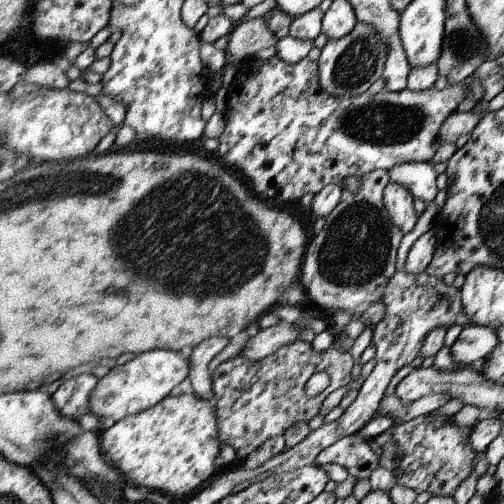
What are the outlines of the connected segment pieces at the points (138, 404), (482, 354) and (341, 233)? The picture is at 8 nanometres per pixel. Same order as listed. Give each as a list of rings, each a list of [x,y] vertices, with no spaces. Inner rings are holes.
[[[169,349],[144,352],[134,360],[110,369],[110,373],[99,380],[89,401],[90,413],[99,416],[102,425],[106,418],[114,418],[116,422],[126,416],[145,412],[157,406],[165,397],[176,393],[178,387],[187,382],[190,368],[186,352]]]
[[[467,325],[451,347],[452,357],[462,364],[476,364],[496,349],[500,340],[494,329],[483,325]]]
[[[378,170],[367,173],[363,178],[362,190],[351,194],[344,189],[342,200],[326,217],[322,232],[310,241],[305,251],[300,283],[307,297],[326,310],[342,310],[350,315],[362,315],[372,304],[380,303],[388,284],[392,282],[396,270],[397,251],[404,238],[403,231],[389,218],[383,204],[383,193],[389,184],[389,172]]]

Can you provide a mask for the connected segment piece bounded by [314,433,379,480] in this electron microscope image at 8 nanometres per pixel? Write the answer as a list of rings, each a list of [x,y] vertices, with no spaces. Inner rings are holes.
[[[355,433],[322,450],[314,464],[318,467],[336,464],[344,467],[348,474],[356,480],[369,480],[374,470],[379,468],[379,458],[370,443],[369,440],[361,439]]]

